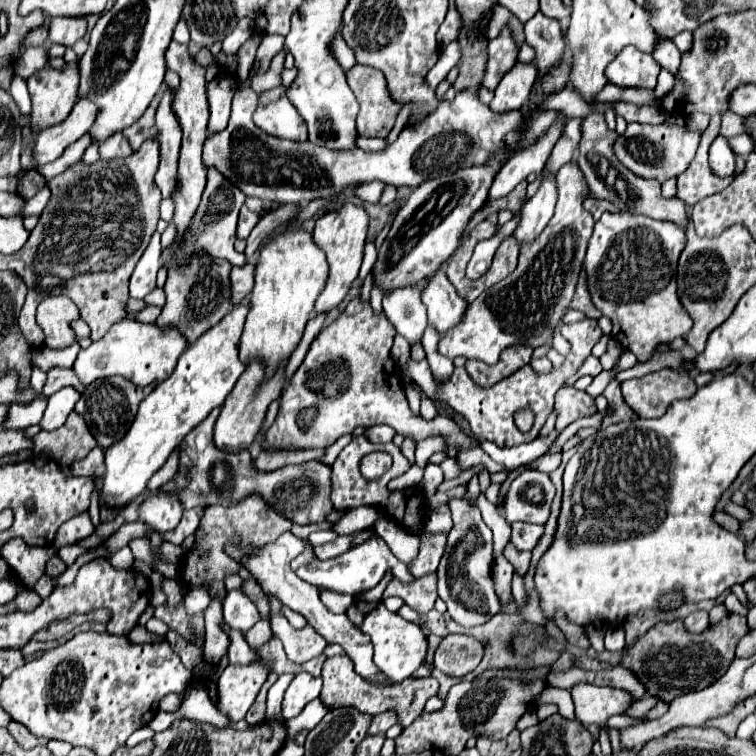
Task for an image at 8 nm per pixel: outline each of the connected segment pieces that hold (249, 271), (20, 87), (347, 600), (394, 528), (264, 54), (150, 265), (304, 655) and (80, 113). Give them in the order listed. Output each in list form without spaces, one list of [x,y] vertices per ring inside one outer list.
[[[246,264],[242,268],[232,268],[230,272],[232,284],[232,304],[240,304],[254,286],[254,264]]]
[[[14,76],[14,78],[12,78],[10,94],[12,94],[14,102],[16,102],[18,108],[20,108],[20,116],[22,116],[22,118],[30,116],[32,104],[30,104],[30,96],[28,96],[28,90],[26,90],[26,82],[24,82],[20,76]]]
[[[323,590],[320,592],[320,599],[326,602],[328,610],[334,614],[342,614],[348,610],[348,606],[353,603],[353,596],[340,594],[331,590]]]
[[[384,516],[374,522],[374,530],[388,544],[388,548],[398,560],[402,560],[404,564],[414,560],[414,554],[418,552],[418,538],[410,536],[394,520]]]
[[[277,34],[264,36],[256,53],[254,70],[257,74],[265,73],[273,57],[284,48],[284,36]]]
[[[156,232],[152,236],[150,246],[146,248],[144,256],[136,264],[136,270],[134,270],[132,278],[130,278],[130,296],[132,298],[144,298],[146,294],[150,294],[156,288],[156,274],[158,274],[158,268],[160,268],[160,254],[162,254],[160,234]]]
[[[268,598],[268,600],[270,600],[270,612],[272,612],[270,626],[272,626],[272,632],[282,640],[288,660],[296,664],[304,664],[320,656],[322,650],[326,648],[326,640],[320,638],[320,634],[316,634],[314,630],[310,630],[310,626],[304,626],[302,630],[292,628],[286,622],[286,618],[278,614],[282,604],[276,598]]]
[[[80,98],[64,122],[44,128],[36,134],[34,160],[40,164],[48,164],[60,158],[72,142],[82,138],[92,128],[96,112],[98,106],[94,102],[90,102],[88,98]]]

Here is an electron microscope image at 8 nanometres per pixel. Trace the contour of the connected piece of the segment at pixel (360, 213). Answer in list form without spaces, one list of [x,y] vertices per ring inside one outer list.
[[[344,202],[336,210],[330,210],[330,212],[322,214],[316,220],[314,240],[326,252],[328,266],[330,266],[326,286],[324,286],[324,290],[320,292],[320,296],[316,300],[316,312],[318,314],[338,308],[338,304],[346,298],[352,282],[358,278],[366,234],[368,234],[368,214],[366,214],[366,210],[362,206],[356,206],[352,202]]]

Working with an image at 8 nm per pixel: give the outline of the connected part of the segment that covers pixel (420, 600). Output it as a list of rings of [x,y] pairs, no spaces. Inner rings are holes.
[[[436,572],[426,574],[422,578],[416,578],[412,584],[404,584],[396,578],[392,578],[382,594],[382,600],[390,598],[390,596],[398,596],[402,598],[412,610],[426,614],[434,608],[434,602],[438,598],[436,594]]]

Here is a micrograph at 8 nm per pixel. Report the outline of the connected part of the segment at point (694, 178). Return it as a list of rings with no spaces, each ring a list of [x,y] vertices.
[[[720,120],[710,122],[706,132],[702,134],[696,158],[676,178],[678,180],[678,198],[682,202],[686,202],[686,206],[694,206],[696,202],[704,200],[706,196],[712,196],[712,194],[724,190],[734,180],[732,176],[730,178],[714,178],[714,174],[710,174],[710,170],[708,170],[708,148],[710,148],[712,140],[718,136],[718,130],[720,130]]]

